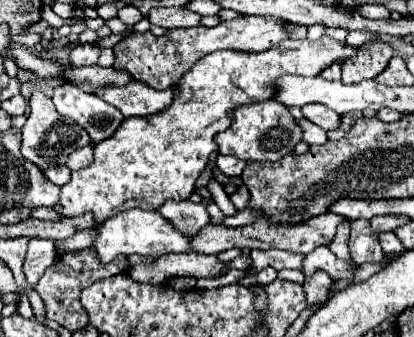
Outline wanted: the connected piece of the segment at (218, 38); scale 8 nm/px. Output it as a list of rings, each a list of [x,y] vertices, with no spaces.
[[[237,17],[233,21],[223,21],[217,27],[187,27],[187,29],[171,29],[163,37],[153,37],[147,33],[133,33],[125,39],[121,39],[113,51],[115,51],[115,63],[117,71],[129,73],[137,81],[145,81],[153,89],[169,89],[185,71],[189,71],[201,57],[219,51],[219,49],[235,49],[235,51],[267,51],[273,45],[277,45],[281,39],[287,37],[283,19],[275,17]]]

